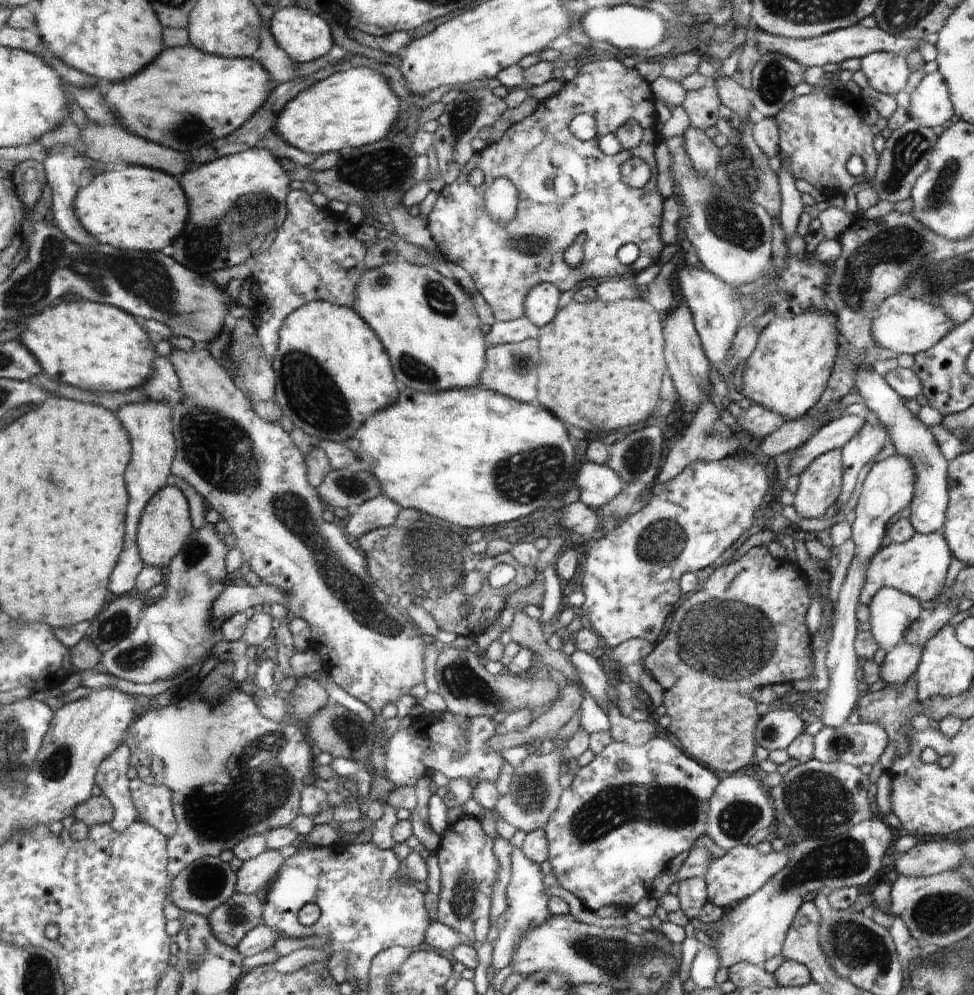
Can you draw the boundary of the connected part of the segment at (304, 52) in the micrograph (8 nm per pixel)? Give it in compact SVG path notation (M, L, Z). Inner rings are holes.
M298 6L279 7L271 19L271 33L277 45L284 49L294 63L300 65L322 58L334 46L330 26L310 10Z

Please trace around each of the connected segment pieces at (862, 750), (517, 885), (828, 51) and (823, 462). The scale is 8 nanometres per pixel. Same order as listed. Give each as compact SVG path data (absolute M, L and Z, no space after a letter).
M844 721L839 727L823 727L816 735L813 736L813 758L819 761L829 763L842 761L855 767L863 764L876 764L886 745L890 741L887 732L878 725L863 723L862 721L855 724Z
M514 848L511 853L511 878L506 888L508 908L505 910L506 923L497 939L493 941L493 953L491 965L495 972L506 968L513 959L515 944L521 941L521 936L532 927L538 926L551 915L548 908L550 896L546 895L547 888L544 886L544 875L540 871L540 865L528 860L521 848Z
M859 23L845 29L838 29L825 35L811 39L793 39L788 37L776 36L764 31L756 31L758 49L764 53L780 53L792 60L796 60L802 68L821 67L828 62L840 64L842 61L855 58L864 58L867 54L884 51L897 55L906 56L910 51L917 49L915 42L917 39L905 39L899 36L891 35L889 32L876 26L867 28Z
M834 448L817 456L798 475L800 484L794 494L794 508L802 518L820 518L834 505L841 491L842 451Z

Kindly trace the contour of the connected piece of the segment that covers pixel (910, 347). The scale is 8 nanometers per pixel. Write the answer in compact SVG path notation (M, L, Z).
M896 293L886 297L875 312L871 333L880 348L888 348L898 355L915 355L932 348L952 329L954 322L940 306L930 305L921 299L914 299Z

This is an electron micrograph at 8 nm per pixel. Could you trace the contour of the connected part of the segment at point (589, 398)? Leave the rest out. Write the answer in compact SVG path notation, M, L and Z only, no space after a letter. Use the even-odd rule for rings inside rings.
M642 297L618 299L617 301L605 303L596 298L589 303L572 301L566 304L548 325L540 328L540 336L537 338L541 342L540 380L542 382L538 382L538 394L542 394L542 398L538 398L540 404L546 406L548 410L554 410L554 414L558 414L558 418L562 418L562 422L566 422L568 426L582 428L584 432L614 433L618 428L628 428L639 422L644 422L650 415L658 411L660 383L667 369L663 355L665 340L662 317L647 299Z

